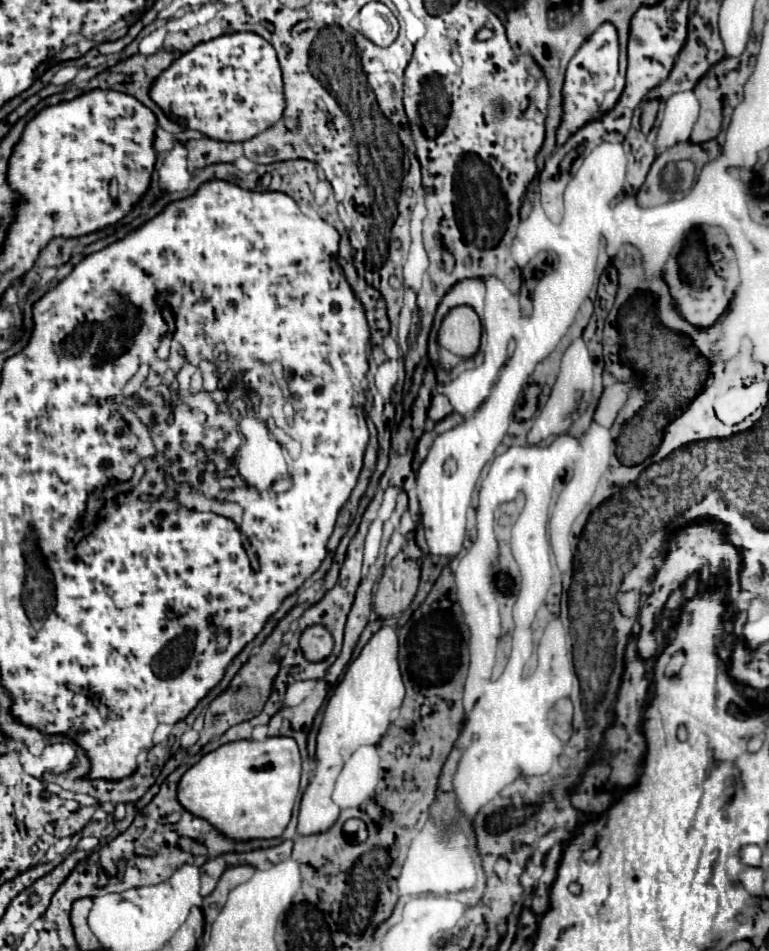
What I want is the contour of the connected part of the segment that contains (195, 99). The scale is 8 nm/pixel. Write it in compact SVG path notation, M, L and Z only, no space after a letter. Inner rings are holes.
M256 33L224 35L196 45L156 77L150 87L150 99L172 121L216 141L252 139L272 127L286 105L276 51Z

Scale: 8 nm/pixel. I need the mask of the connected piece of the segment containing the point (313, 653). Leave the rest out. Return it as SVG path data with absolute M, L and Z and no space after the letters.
M320 625L308 627L300 637L300 649L302 649L304 657L312 663L318 663L318 661L324 661L326 657L330 657L332 643L334 643L332 635L328 633L326 627L320 627Z

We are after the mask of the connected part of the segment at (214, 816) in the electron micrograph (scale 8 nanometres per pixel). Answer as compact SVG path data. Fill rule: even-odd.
M266 737L262 741L240 739L206 753L196 765L192 765L178 785L178 801L192 815L208 821L228 839L244 843L250 839L276 839L284 833L292 807L298 795L300 783L300 753L292 737Z

